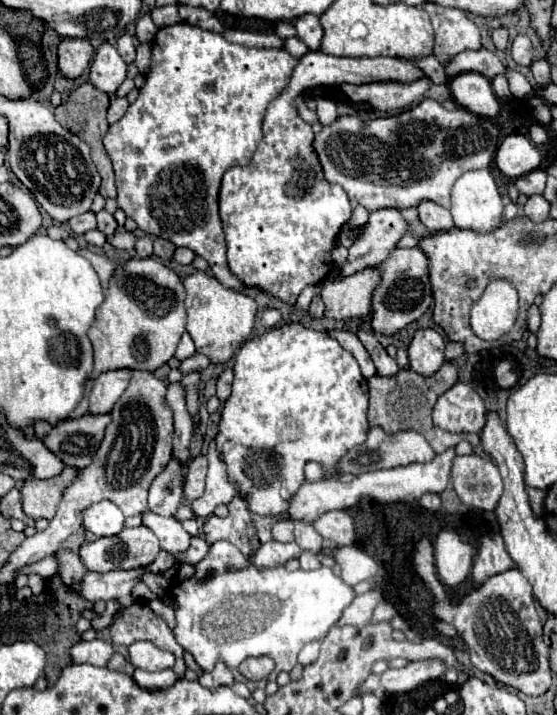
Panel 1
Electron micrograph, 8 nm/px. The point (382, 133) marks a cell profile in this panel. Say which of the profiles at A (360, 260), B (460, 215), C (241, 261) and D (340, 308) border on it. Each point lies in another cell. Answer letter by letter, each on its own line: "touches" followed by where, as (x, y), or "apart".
A: touches (385, 207)
B: touches (460, 176)
C: touches (324, 171)
D: apart

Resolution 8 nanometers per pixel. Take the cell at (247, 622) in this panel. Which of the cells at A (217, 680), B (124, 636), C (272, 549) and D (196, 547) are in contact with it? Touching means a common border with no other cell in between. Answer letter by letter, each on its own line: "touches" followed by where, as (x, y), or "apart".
A: touches (226, 666)
B: touches (176, 640)
C: touches (262, 569)
D: touches (205, 556)

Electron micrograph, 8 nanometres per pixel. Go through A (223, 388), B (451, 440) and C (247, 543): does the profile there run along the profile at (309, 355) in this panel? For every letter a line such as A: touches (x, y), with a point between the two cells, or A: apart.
A: touches (231, 385)
B: touches (368, 402)
C: touches (256, 513)

